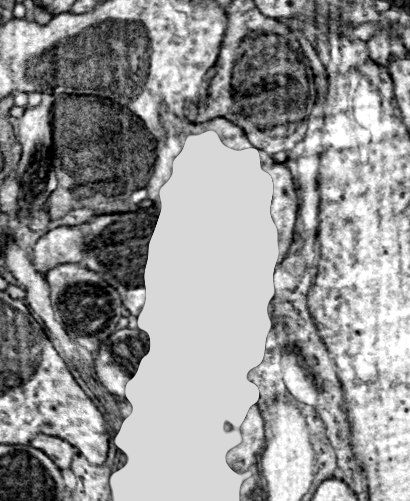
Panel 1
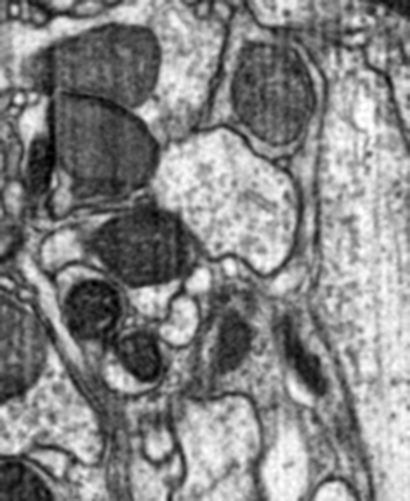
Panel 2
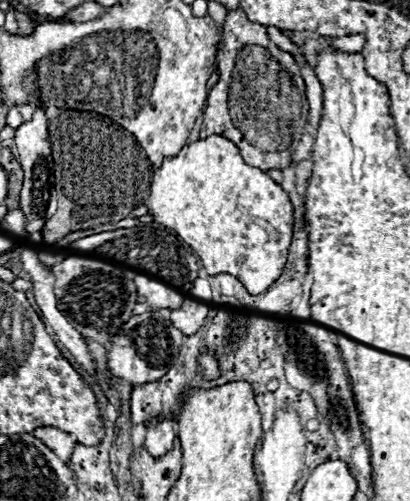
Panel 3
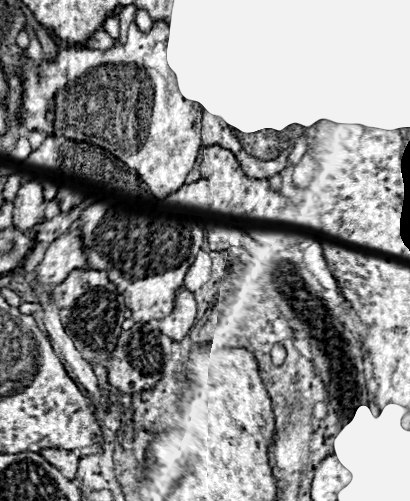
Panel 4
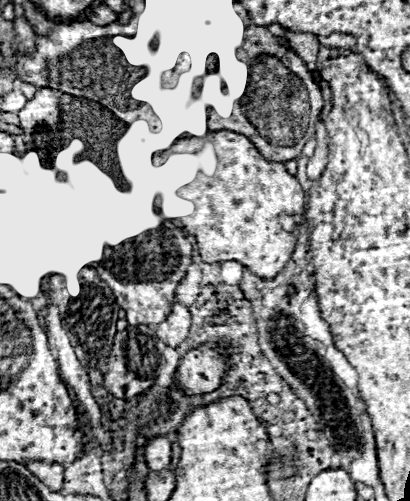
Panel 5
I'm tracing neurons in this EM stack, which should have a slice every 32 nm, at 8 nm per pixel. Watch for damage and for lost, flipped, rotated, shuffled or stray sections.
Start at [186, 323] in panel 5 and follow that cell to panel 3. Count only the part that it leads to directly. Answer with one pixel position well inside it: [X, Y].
[190, 317]

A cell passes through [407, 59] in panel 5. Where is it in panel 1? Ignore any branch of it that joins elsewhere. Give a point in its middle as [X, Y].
[408, 35]

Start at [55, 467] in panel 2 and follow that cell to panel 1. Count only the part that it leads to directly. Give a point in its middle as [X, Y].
[60, 451]

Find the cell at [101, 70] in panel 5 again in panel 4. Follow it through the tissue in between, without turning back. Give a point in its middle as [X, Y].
[150, 100]

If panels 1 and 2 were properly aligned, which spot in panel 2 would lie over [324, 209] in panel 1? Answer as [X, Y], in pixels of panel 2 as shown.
[323, 211]

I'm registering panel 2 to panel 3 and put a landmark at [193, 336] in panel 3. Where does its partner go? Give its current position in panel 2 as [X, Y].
[184, 348]

